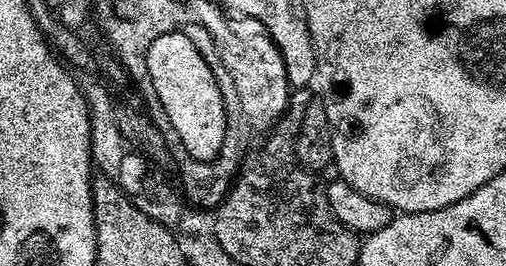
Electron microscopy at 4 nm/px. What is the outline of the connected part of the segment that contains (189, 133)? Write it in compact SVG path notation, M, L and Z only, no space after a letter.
M178 29L164 33L151 43L146 64L152 89L156 89L156 97L160 97L160 105L164 105L164 113L168 113L172 129L180 133L184 149L188 149L192 157L203 161L215 159L224 145L226 128L219 76L208 69L204 57L196 53L196 45L192 45L192 41L188 41L188 37Z

